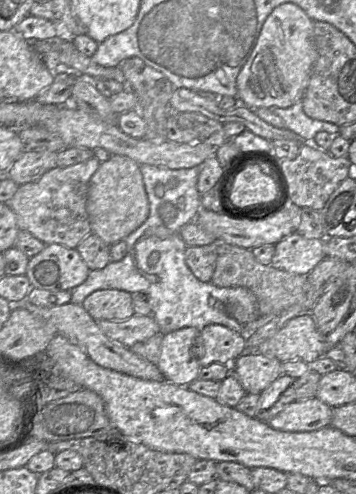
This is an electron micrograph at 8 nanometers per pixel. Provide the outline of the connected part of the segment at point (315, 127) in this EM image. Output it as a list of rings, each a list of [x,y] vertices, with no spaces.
[[[301,101],[287,108],[269,107],[268,109],[283,120],[286,129],[300,135],[305,142],[313,143],[314,136],[320,131],[333,136],[339,133],[339,127],[334,123],[307,116],[303,111]]]

